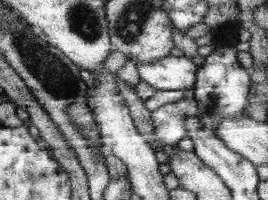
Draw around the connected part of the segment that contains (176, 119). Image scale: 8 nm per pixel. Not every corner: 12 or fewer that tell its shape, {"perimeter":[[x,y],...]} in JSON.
{"perimeter":[[188,99],[167,103],[150,113],[155,140],[178,144],[188,137]]}

